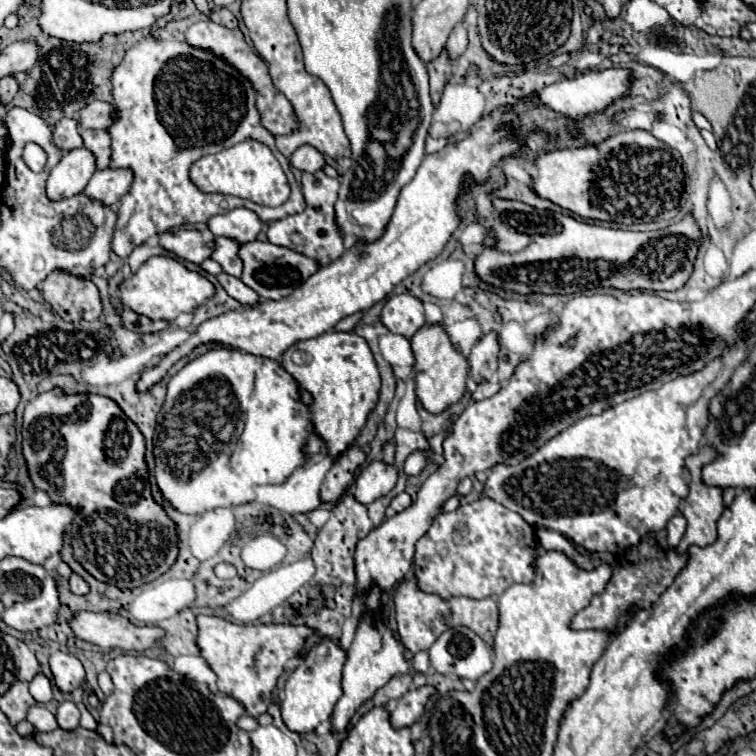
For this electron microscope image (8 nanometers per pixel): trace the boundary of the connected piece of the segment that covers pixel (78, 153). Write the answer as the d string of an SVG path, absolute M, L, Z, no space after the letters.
M80 147L64 153L60 163L50 171L46 181L46 193L52 201L68 199L84 191L96 171L94 155Z

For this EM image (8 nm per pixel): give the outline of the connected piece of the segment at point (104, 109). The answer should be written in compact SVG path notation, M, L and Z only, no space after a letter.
M92 101L84 109L78 111L80 127L84 129L104 129L110 125L112 115L114 115L112 105L104 101Z

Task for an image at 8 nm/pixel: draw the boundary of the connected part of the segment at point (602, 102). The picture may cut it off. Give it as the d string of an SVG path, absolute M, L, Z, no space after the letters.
M608 69L602 73L586 73L586 75L578 75L574 79L554 83L554 85L542 89L538 93L538 99L554 111L562 111L572 117L582 117L588 113L602 111L606 105L610 105L614 99L618 99L620 95L626 95L626 93L628 93L628 71L626 69Z

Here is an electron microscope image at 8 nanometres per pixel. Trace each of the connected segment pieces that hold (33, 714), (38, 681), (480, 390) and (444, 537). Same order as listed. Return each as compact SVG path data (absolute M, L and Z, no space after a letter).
M37 704L30 707L26 719L32 723L36 732L48 733L58 727L56 717L48 709Z
M42 673L38 677L34 677L34 681L30 683L30 693L38 703L52 701L52 683L50 683L50 679L44 677Z
M488 381L488 383L482 383L482 385L476 387L476 391L472 393L472 399L474 399L474 401L480 401L480 399L486 399L486 397L496 395L496 391L500 391L500 383Z
M482 497L468 505L458 507L452 513L436 515L430 529L416 543L414 575L420 591L440 595L440 599L452 599L452 597L484 599L492 595L498 597L514 583L532 583L532 579L536 577L536 555L540 553L542 549L536 541L534 527L530 527L514 511L508 511L500 503Z

